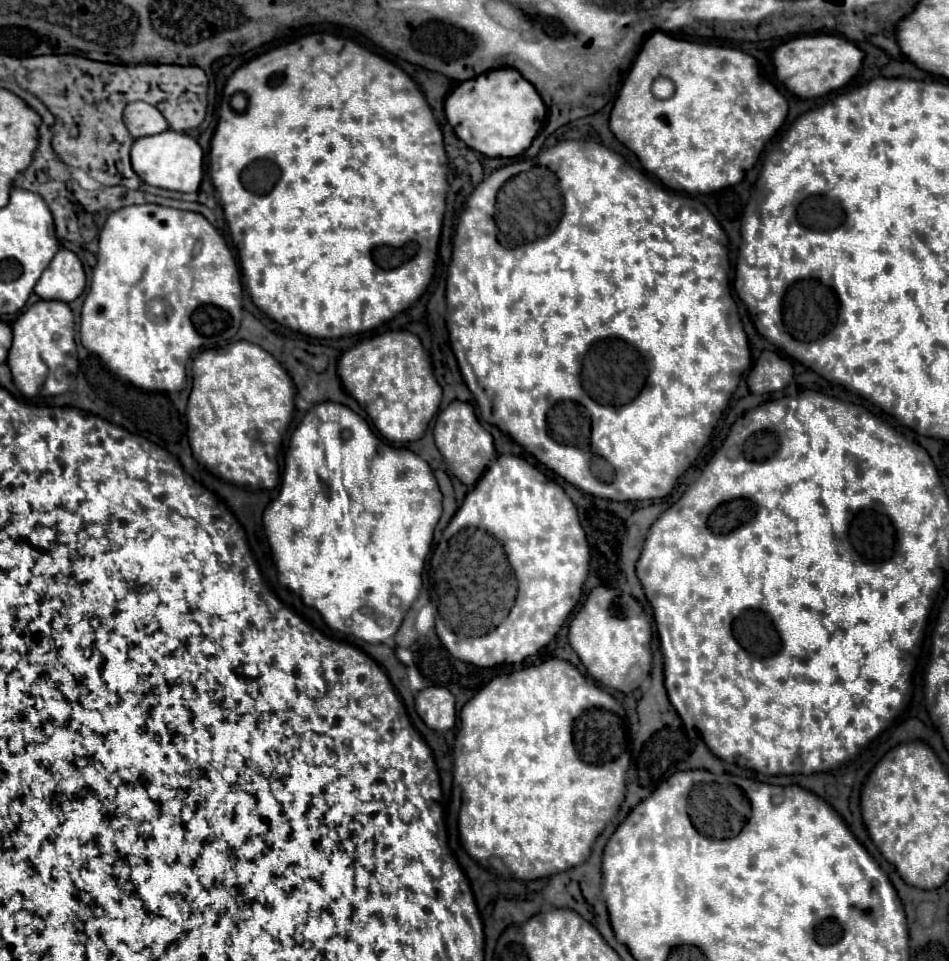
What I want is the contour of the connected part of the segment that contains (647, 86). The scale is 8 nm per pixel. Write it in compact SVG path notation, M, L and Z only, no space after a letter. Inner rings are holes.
M655 32L643 44L619 90L609 116L609 128L613 136L639 158L643 168L655 174L667 188L689 194L709 194L743 180L745 164L747 170L753 168L765 144L783 124L787 110L787 100L775 84L761 78L753 56L735 48L695 44ZM659 76L669 78L675 84L675 94L667 100L657 100L651 92L651 84Z

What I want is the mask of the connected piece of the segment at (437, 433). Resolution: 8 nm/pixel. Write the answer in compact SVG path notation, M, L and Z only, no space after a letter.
M453 400L443 412L439 412L435 426L433 426L433 436L435 436L435 444L439 452L443 454L443 460L447 462L449 472L457 476L465 486L475 486L475 482L481 478L481 472L485 472L485 468L495 458L493 438L479 424L475 410L469 402Z

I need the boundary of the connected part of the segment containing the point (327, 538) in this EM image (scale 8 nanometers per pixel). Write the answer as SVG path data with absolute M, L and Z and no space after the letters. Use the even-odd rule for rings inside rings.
M319 402L305 414L301 424L291 434L291 444L289 444L289 452L285 456L285 470L283 470L279 496L265 508L263 526L265 526L265 534L269 540L275 564L277 564L281 584L299 595L304 604L317 608L321 612L323 620L333 630L339 630L343 634L353 634L371 644L381 644L381 642L387 642L397 632L397 628L403 622L405 612L411 608L411 604L415 602L415 598L421 590L421 572L423 572L423 564L425 564L425 558L427 558L431 542L433 542L433 532L439 522L439 516L441 516L441 492L439 492L437 480L433 476L433 470L429 468L429 464L423 458L419 458L409 448L391 446L389 442L379 438L369 428L365 418L361 418L351 408L337 404L337 402Z

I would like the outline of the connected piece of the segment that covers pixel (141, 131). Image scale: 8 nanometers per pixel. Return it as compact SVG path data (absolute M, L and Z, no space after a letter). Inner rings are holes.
M147 102L127 104L127 108L123 112L123 120L125 120L125 124L127 124L133 138L159 134L159 132L165 132L169 128L163 114Z

